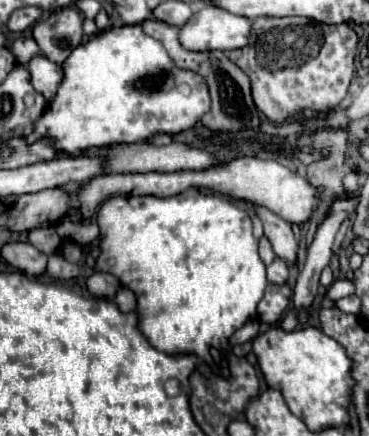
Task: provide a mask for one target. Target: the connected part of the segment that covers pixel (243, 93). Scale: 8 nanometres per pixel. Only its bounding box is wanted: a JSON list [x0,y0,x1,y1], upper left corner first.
[140,20,258,132]

